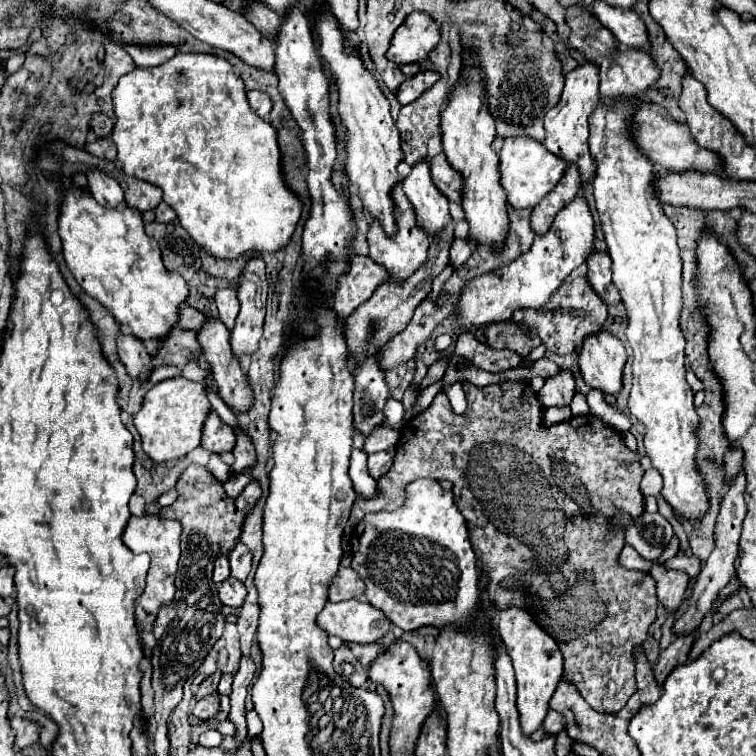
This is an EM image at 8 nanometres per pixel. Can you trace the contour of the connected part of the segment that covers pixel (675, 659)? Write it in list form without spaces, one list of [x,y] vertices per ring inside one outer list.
[[[683,634],[683,636],[679,636],[675,642],[671,642],[669,648],[665,648],[665,650],[659,654],[659,658],[657,658],[655,666],[653,666],[655,678],[657,678],[657,684],[659,684],[659,686],[665,682],[665,678],[669,676],[669,672],[671,672],[675,666],[681,666],[681,664],[685,664],[685,662],[689,660],[689,650],[691,650],[691,646],[693,646],[695,636],[697,636],[697,634]]]

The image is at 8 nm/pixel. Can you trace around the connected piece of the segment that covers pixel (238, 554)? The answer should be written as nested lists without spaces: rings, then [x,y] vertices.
[[[237,542],[235,548],[229,554],[229,562],[231,562],[231,576],[237,580],[245,580],[249,570],[251,570],[251,554],[249,548],[243,542]]]

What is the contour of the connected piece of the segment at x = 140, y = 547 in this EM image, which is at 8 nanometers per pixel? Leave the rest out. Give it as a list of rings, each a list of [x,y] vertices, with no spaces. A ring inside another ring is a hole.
[[[143,514],[143,516],[131,516],[125,532],[123,532],[123,544],[127,548],[133,548],[135,554],[147,552],[151,556],[151,568],[147,574],[147,582],[143,588],[143,594],[139,596],[139,604],[151,612],[157,614],[157,610],[165,604],[169,604],[175,596],[175,572],[177,562],[181,556],[181,524],[177,520],[163,520],[155,514]]]

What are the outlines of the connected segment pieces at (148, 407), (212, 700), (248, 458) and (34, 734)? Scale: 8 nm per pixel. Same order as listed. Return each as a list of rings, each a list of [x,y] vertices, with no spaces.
[[[177,376],[177,378],[155,384],[145,394],[143,406],[133,416],[133,422],[141,434],[143,450],[147,452],[149,458],[153,458],[155,462],[183,458],[185,454],[189,454],[193,448],[197,448],[201,444],[203,422],[211,412],[211,404],[207,398],[209,384],[211,384],[209,376],[205,382],[193,382],[183,376]]]
[[[213,692],[213,694],[209,694],[209,696],[201,698],[201,700],[197,700],[195,706],[193,706],[193,710],[191,710],[193,716],[203,718],[203,720],[205,718],[213,718],[217,712],[219,712],[219,694],[217,692]]]
[[[235,430],[235,432],[237,432],[237,444],[235,444],[235,450],[233,450],[233,456],[235,456],[233,470],[243,474],[247,468],[257,464],[257,456],[255,456],[255,448],[253,448],[251,440],[241,430]]]
[[[11,718],[11,726],[17,732],[17,740],[15,740],[17,748],[31,746],[39,740],[39,724],[37,722],[27,720],[27,718]]]

